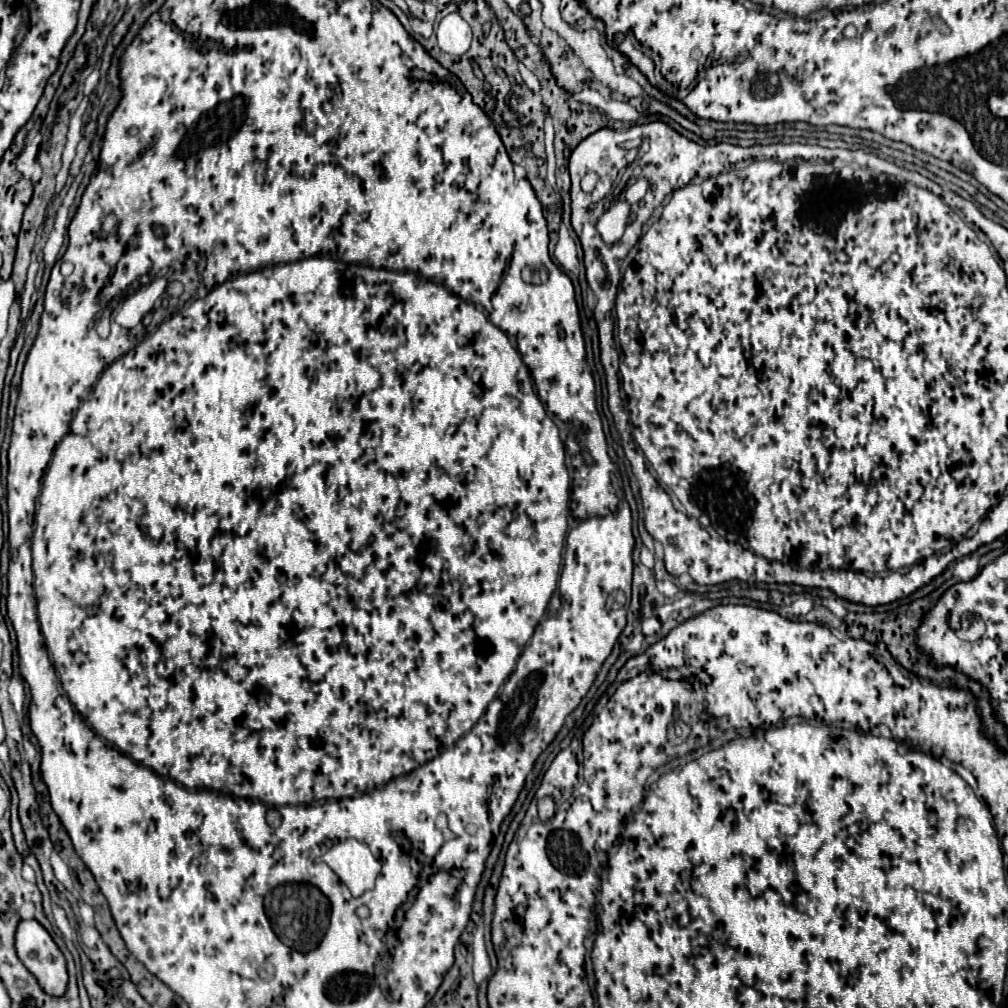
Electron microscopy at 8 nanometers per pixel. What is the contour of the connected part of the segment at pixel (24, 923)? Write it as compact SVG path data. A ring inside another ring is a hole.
M20 920L16 930L16 952L48 994L64 994L68 984L66 958L38 920Z

